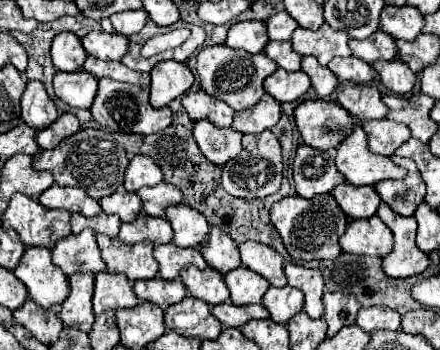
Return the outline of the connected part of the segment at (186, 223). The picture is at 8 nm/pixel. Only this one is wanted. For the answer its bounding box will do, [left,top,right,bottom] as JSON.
[166,203,210,247]

